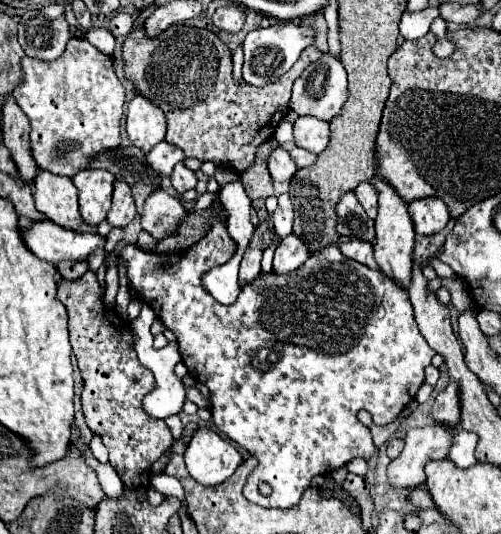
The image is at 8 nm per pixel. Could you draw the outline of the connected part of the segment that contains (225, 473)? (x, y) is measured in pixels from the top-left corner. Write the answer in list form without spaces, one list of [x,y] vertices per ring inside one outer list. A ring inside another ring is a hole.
[[[209,426],[197,428],[185,450],[187,470],[203,486],[225,482],[241,462],[239,450]]]

